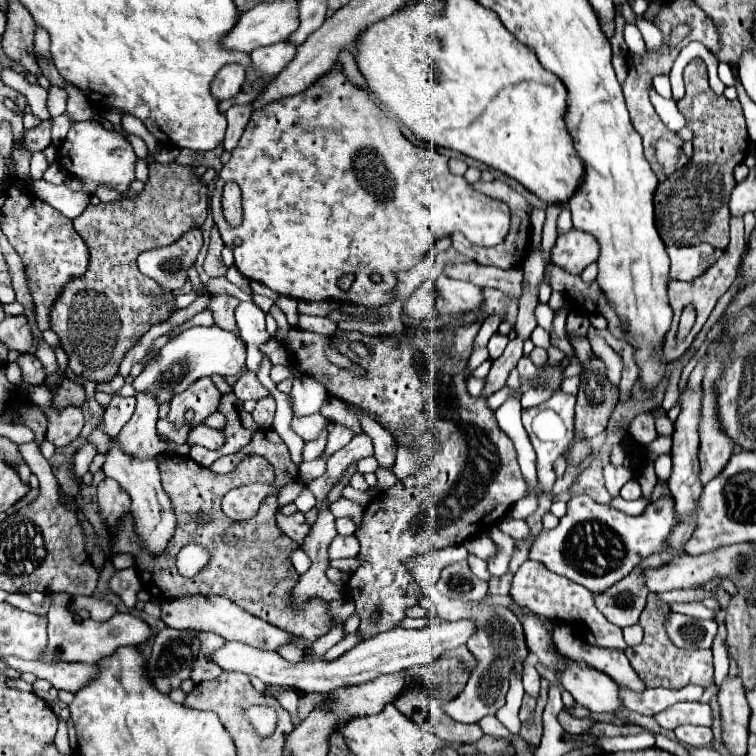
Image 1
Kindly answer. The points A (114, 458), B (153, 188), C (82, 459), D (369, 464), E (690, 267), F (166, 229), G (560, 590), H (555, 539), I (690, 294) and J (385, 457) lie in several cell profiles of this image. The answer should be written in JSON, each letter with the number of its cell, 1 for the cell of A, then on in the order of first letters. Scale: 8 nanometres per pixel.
{"A":1,"B":2,"C":3,"D":4,"E":5,"F":2,"G":6,"H":7,"I":8,"J":9}

